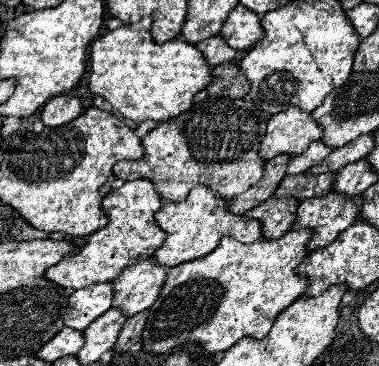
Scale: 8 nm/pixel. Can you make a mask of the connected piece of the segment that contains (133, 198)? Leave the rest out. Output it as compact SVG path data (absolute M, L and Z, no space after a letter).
M148 179L124 183L122 187L108 193L102 205L110 217L110 223L104 229L92 233L78 253L64 257L60 263L46 271L46 277L56 285L64 289L82 289L94 283L114 281L128 265L136 265L152 257L156 249L164 243L166 235L154 219L156 211L162 207L162 197L156 195L156 189Z

